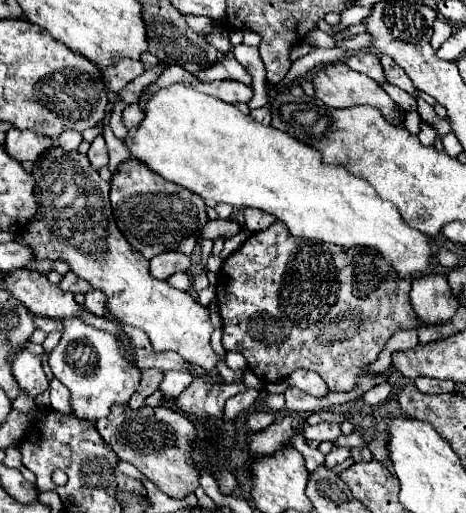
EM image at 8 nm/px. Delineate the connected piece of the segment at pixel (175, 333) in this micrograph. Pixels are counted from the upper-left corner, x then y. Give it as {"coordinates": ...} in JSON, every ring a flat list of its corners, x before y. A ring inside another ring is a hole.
{"coordinates":[[54,146,46,150,40,160,32,166,32,178,36,180,34,186,34,198,36,198,36,214,30,218,24,240,28,246,32,246,36,260,64,260,76,276,90,282,92,288,98,288,108,298,108,308,116,316,118,322,136,326,144,330,154,346,154,350,174,350,178,352,186,362,194,362,206,370,212,370,218,362,218,356,214,354,210,346,210,334,214,332,210,324,208,310,198,304,194,296,188,292,172,288,166,280,158,280,150,274,150,262,136,252,126,238,120,234,114,218,112,208,108,202,108,182,104,182,98,172,92,168,86,154,80,152,66,152,60,146]]}

